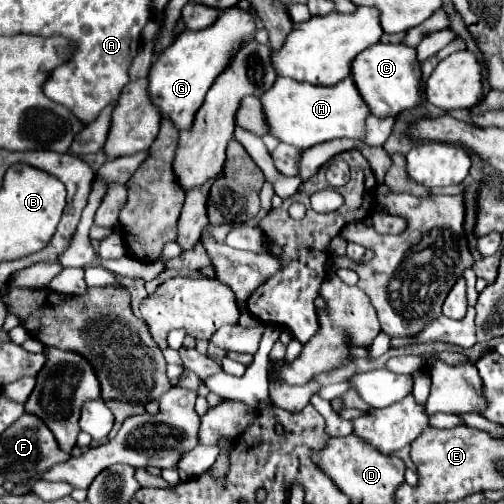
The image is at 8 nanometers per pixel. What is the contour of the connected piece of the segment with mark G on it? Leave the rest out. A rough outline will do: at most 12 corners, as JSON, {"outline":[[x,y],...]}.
{"outline":[[232,7],[180,33],[148,75],[160,115],[188,131],[214,79],[254,37]]}

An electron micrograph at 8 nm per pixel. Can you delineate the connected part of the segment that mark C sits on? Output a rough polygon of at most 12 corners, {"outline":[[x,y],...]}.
{"outline":[[376,43],[350,67],[376,117],[420,103],[420,63]]}

